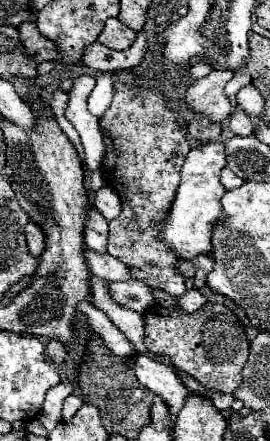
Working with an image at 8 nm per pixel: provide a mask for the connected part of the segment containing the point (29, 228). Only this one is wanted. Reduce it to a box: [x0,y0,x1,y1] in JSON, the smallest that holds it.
[26,222,46,256]

